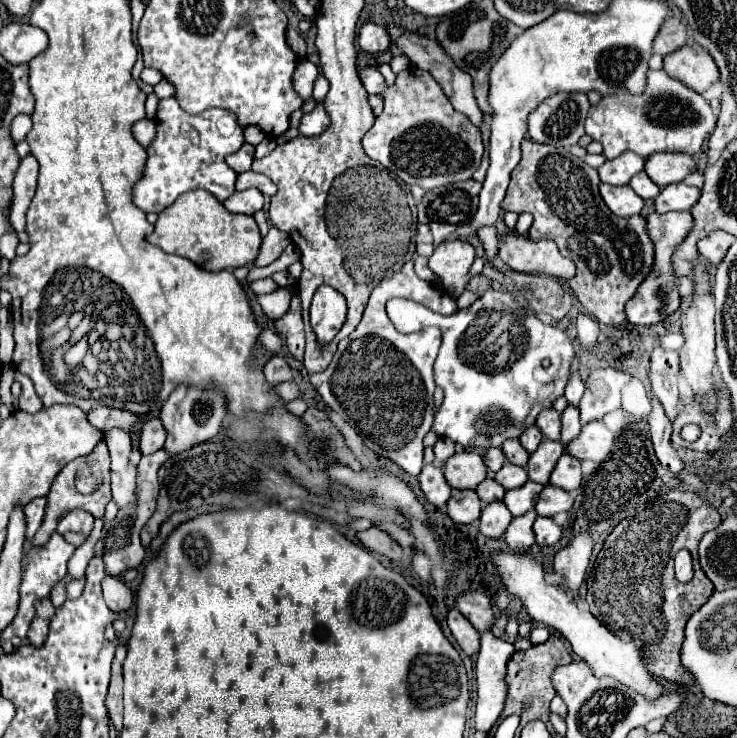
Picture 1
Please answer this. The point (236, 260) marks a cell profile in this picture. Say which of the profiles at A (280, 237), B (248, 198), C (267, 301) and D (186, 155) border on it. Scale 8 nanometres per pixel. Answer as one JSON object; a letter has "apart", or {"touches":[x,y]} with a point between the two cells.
{"A":{"touches":[259,251]},"B":{"touches":[235,212]},"C":"apart","D":{"touches":[188,192]}}

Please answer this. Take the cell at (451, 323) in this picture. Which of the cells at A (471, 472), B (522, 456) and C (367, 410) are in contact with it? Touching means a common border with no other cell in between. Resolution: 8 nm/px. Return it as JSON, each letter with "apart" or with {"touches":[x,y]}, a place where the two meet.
{"A":{"touches":[466,448]},"B":{"touches":[508,438]},"C":{"touches":[415,302]}}

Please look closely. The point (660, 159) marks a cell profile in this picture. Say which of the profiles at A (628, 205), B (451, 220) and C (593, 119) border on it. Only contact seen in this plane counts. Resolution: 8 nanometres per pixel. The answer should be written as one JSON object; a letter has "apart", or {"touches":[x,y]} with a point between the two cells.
{"A":"apart","B":"apart","C":{"touches":[672,151]}}

